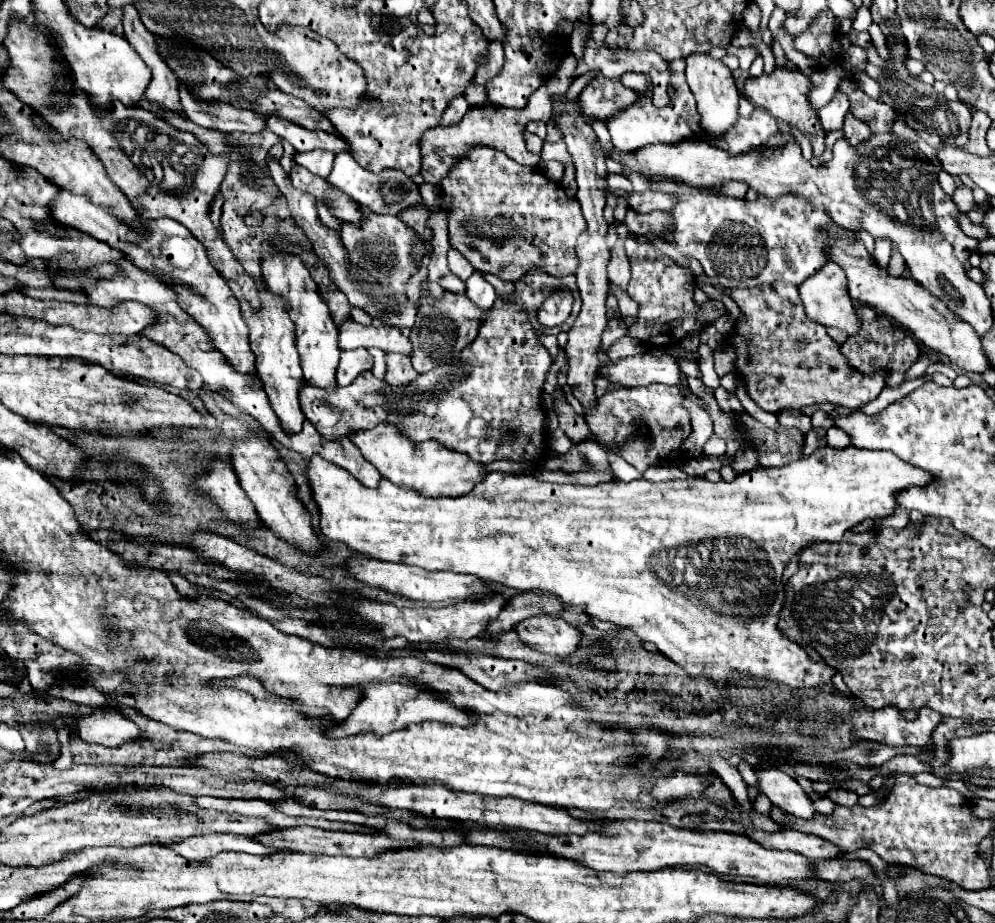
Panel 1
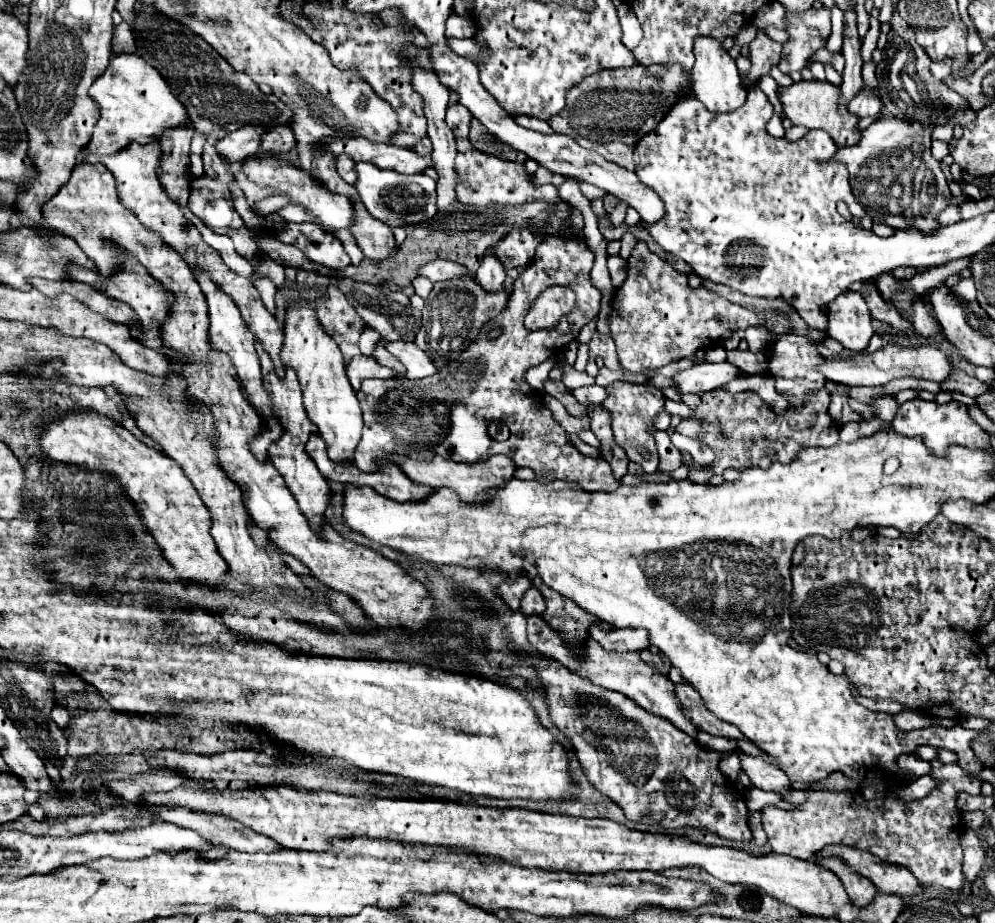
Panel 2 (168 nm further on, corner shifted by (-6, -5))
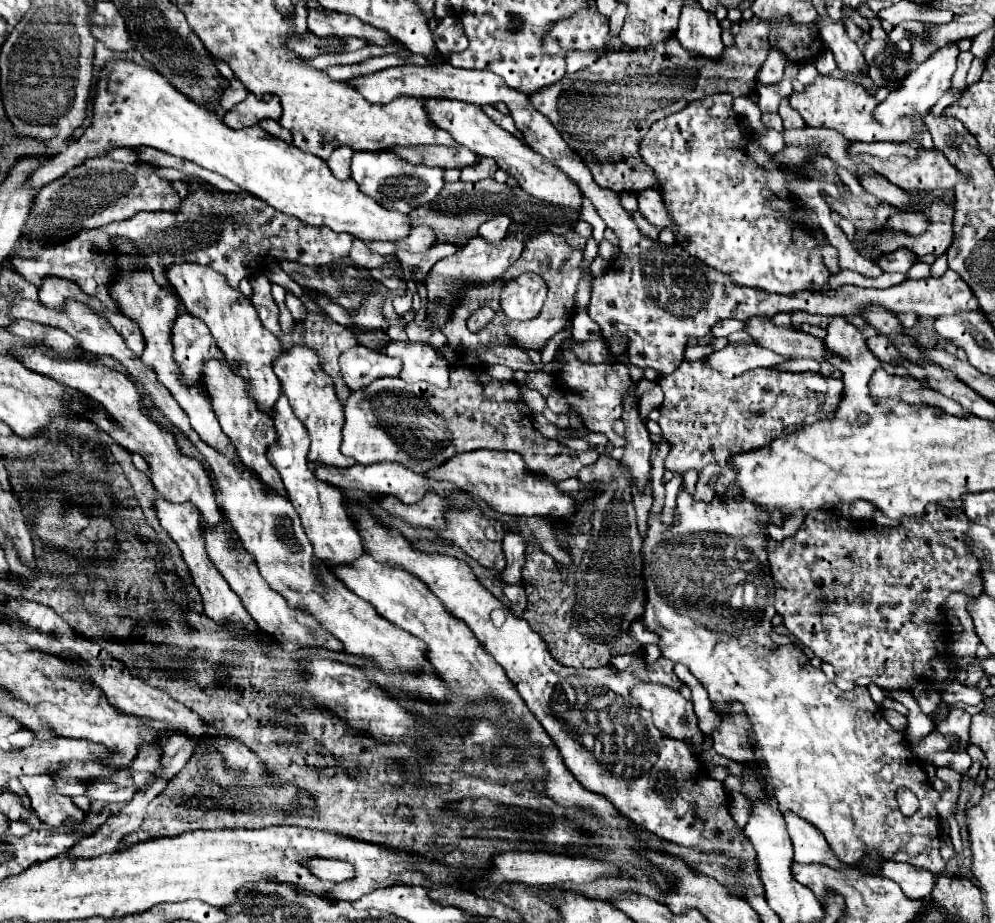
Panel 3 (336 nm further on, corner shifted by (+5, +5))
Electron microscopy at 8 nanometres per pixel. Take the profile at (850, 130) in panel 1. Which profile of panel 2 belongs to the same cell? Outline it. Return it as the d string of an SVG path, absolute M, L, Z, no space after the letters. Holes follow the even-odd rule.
M860 90L860 94L854 98L854 102L848 108L850 108L850 112L854 112L854 116L866 118L866 116L876 116L880 112L882 104L874 94Z

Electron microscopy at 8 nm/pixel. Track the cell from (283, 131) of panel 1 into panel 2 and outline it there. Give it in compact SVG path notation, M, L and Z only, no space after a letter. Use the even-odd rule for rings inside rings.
M326 138L326 150L330 150L334 156L346 154L354 158L354 162L368 162L378 168L388 168L402 174L418 174L424 168L434 166L430 156L418 156L414 150L398 148L392 144L366 142L366 138L342 138L334 142Z

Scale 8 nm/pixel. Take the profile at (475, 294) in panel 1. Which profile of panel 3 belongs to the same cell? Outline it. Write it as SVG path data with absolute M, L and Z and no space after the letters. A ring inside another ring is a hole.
M497 214L479 228L479 234L489 242L499 242L509 232L509 226L511 226L511 218L505 214Z

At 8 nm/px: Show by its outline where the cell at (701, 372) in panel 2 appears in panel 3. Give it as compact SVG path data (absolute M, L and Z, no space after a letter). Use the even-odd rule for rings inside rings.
M749 342L727 344L723 350L709 356L711 368L719 370L725 378L735 378L751 368L773 368L783 362L787 362L785 356L767 352L767 348L759 348Z

